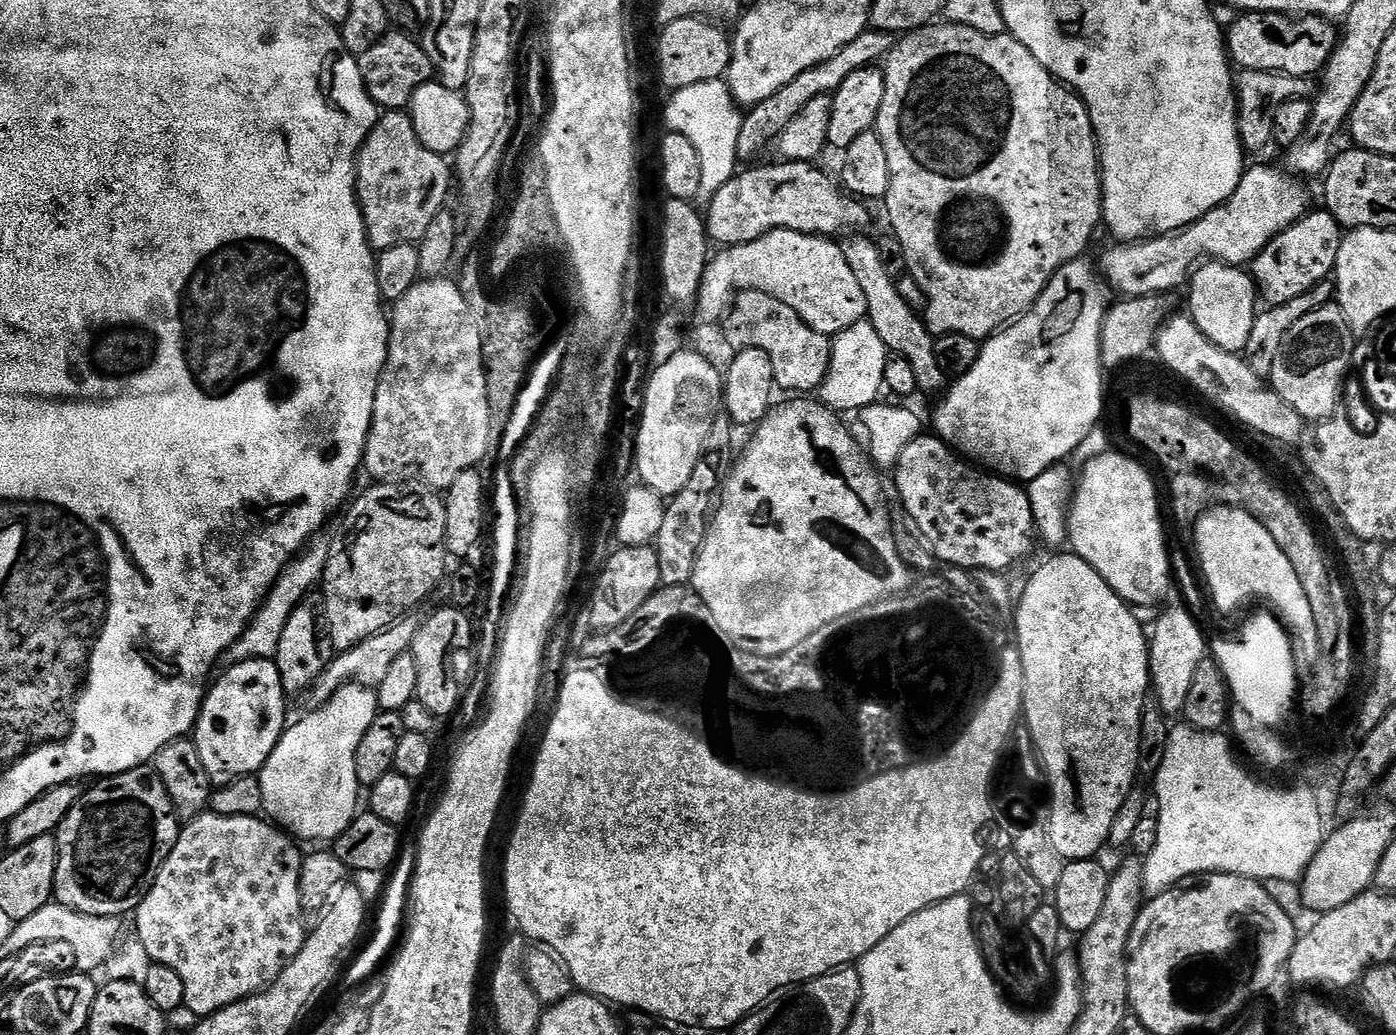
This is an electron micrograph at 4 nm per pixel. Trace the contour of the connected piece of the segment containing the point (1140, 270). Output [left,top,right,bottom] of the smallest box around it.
[1098,164,1313,298]

